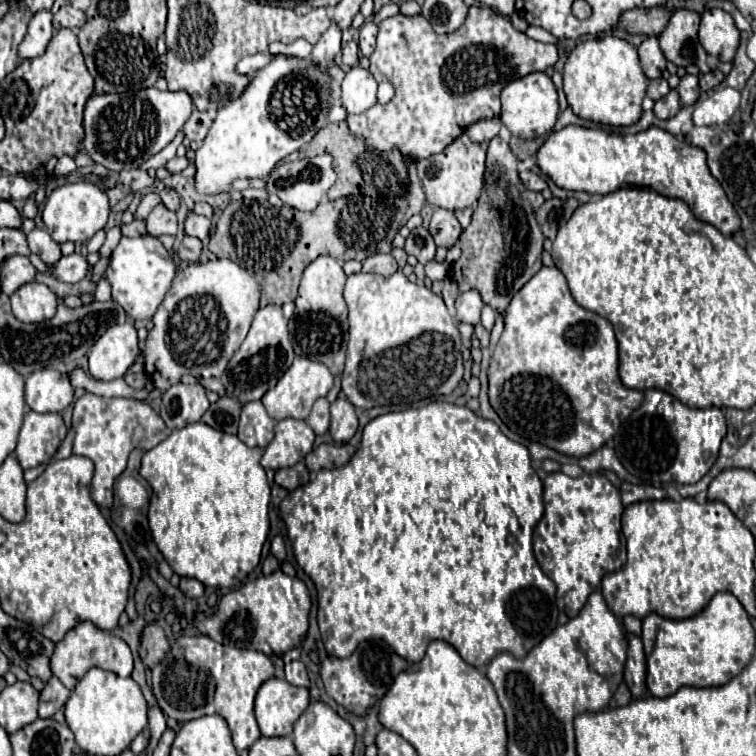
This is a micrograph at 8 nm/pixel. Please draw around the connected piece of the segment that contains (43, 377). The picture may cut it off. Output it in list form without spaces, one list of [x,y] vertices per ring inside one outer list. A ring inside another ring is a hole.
[[[54,369],[34,371],[26,379],[26,403],[38,413],[62,413],[74,399],[70,379]]]

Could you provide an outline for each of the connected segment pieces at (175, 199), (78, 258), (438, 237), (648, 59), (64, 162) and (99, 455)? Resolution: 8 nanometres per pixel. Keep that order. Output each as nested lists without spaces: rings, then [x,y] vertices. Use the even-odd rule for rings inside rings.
[[[164,187],[164,189],[160,191],[160,197],[162,197],[162,203],[164,203],[168,209],[172,209],[172,211],[178,209],[180,197],[178,197],[178,193],[176,193],[172,187]]]
[[[72,253],[66,257],[60,257],[60,261],[48,265],[52,277],[56,277],[58,281],[66,281],[66,283],[78,283],[86,273],[88,273],[88,263],[82,255]]]
[[[446,209],[434,211],[428,229],[430,229],[430,235],[434,237],[436,247],[446,247],[446,249],[452,247],[462,233],[462,227],[460,227],[458,219],[454,217],[454,213],[446,211]]]
[[[646,37],[642,41],[642,45],[638,47],[638,55],[640,55],[640,65],[642,71],[648,79],[658,79],[662,77],[662,73],[666,71],[666,59],[658,47],[658,39],[656,37]]]
[[[63,155],[62,157],[58,158],[54,173],[56,173],[58,177],[67,177],[76,170],[77,166],[74,159],[68,155]]]
[[[84,393],[74,403],[72,425],[76,429],[72,453],[88,457],[96,465],[92,479],[92,499],[100,507],[112,507],[114,479],[124,471],[130,451],[152,449],[156,447],[156,443],[170,435],[170,429],[164,425],[162,417],[146,401],[126,397],[106,399],[92,393]]]

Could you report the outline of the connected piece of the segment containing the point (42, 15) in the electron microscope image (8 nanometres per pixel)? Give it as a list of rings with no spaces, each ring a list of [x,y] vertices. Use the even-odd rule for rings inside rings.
[[[38,11],[28,25],[26,37],[18,45],[18,57],[20,59],[34,59],[40,57],[46,51],[48,41],[54,35],[52,27],[52,13],[50,11]]]

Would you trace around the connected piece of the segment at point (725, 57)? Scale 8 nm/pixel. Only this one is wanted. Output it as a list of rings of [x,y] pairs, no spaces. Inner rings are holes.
[[[708,9],[702,13],[698,41],[704,51],[720,61],[732,61],[738,49],[740,33],[730,13],[722,9]]]

